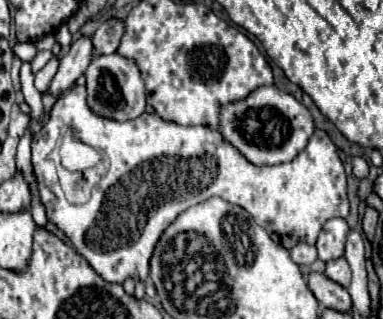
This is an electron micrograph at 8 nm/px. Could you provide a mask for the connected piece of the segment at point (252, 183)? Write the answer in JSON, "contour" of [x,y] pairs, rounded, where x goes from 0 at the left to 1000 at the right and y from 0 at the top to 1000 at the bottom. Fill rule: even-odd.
{"contour":[[[193,266],[146,310],[125,386],[89,429],[84,429],[84,530],[94,549],[94,574],[99,574],[104,636],[120,649],[125,693],[136,693],[183,749],[198,787],[282,887],[319,893],[329,875],[381,881],[392,856],[397,787],[407,762],[418,755],[423,730],[433,724],[433,712],[454,699],[460,680],[480,668],[491,649],[507,649],[554,611],[569,611],[595,636],[616,636],[621,649],[637,649],[658,674],[658,687],[710,737],[715,755],[736,768],[757,755],[757,768],[747,768],[757,781],[783,755],[820,768],[841,705],[856,687],[909,680],[909,661],[914,661],[893,505],[883,492],[877,455],[836,404],[820,404],[820,423],[809,429],[799,467],[789,467],[762,505],[731,511],[715,524],[668,524],[648,511],[554,398],[475,398],[465,386],[439,386],[418,373],[407,354],[371,354],[366,367],[324,379],[324,386],[298,379],[298,373],[272,373],[230,335],[225,273]],[[167,398],[183,398],[214,448],[256,461],[261,492],[277,498],[282,511],[277,542],[266,549],[261,574],[240,592],[235,630],[219,643],[183,643],[167,618],[162,586],[136,592],[136,599],[125,592],[131,505],[120,480],[141,467],[141,448],[151,442]]]}

